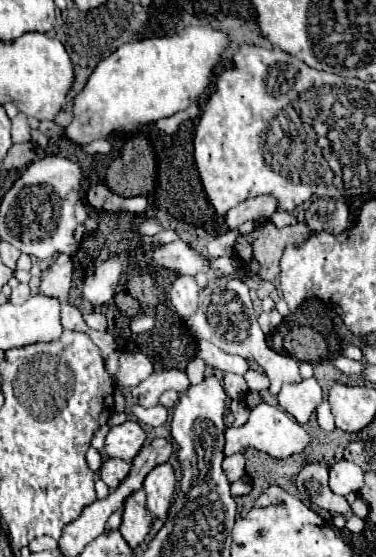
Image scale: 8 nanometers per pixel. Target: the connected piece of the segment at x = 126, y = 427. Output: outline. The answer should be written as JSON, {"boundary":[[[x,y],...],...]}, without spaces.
{"boundary":[[[126,420],[118,426],[112,426],[106,436],[104,452],[110,458],[120,458],[132,462],[132,458],[140,452],[146,442],[146,432],[136,420]]]}

